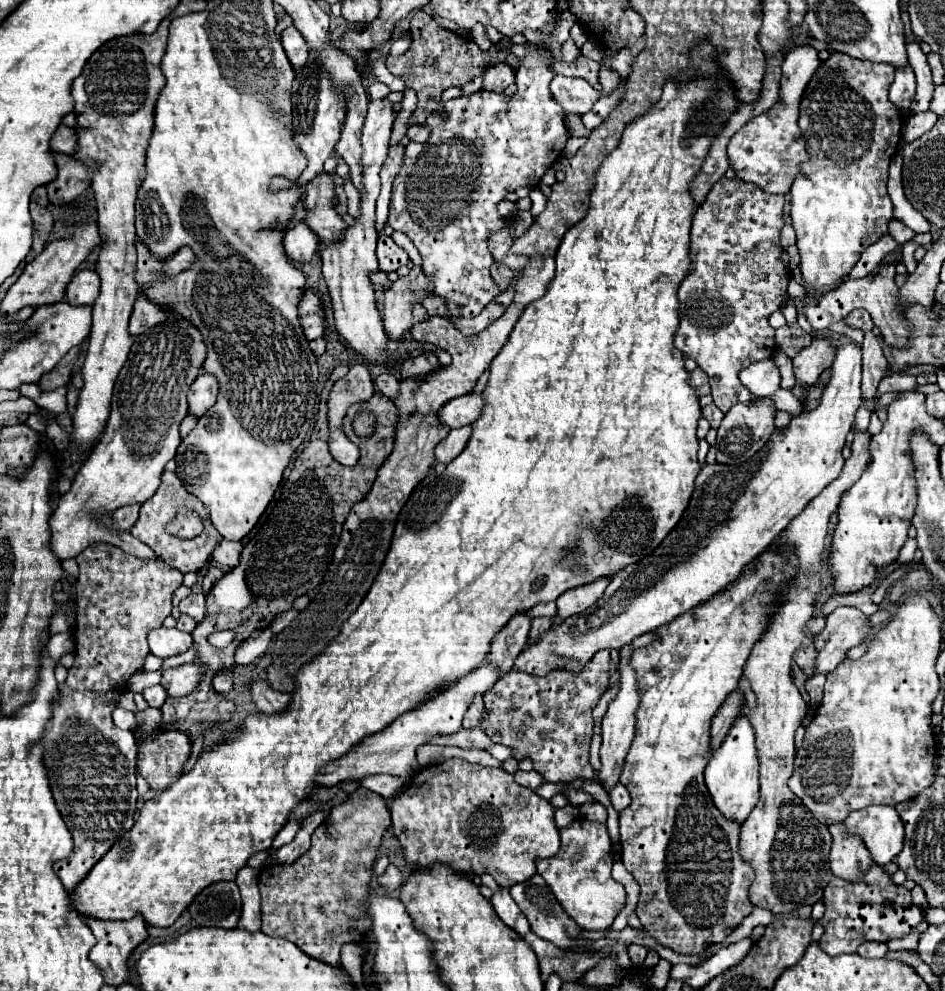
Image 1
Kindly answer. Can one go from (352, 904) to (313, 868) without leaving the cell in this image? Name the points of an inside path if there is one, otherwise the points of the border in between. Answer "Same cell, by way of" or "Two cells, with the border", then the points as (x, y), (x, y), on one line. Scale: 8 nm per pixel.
Same cell, by way of (337, 872)

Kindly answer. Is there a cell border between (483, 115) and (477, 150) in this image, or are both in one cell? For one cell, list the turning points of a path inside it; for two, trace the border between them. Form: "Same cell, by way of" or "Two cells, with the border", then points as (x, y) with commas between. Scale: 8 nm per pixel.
Same cell, by way of (488, 135), (485, 150)

